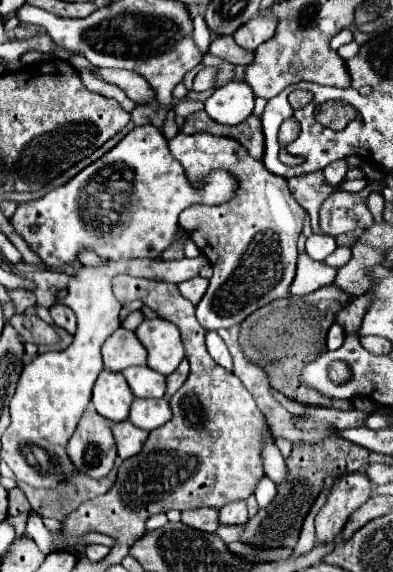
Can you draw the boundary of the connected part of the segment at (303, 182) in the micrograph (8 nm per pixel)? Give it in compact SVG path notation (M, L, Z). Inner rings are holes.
M317 171L317 173L307 173L303 177L293 177L287 181L293 197L297 197L295 201L311 215L311 227L313 227L313 233L321 233L319 229L319 221L317 221L317 211L319 211L319 203L323 199L329 197L329 193L333 191L325 179L323 179L323 173Z

